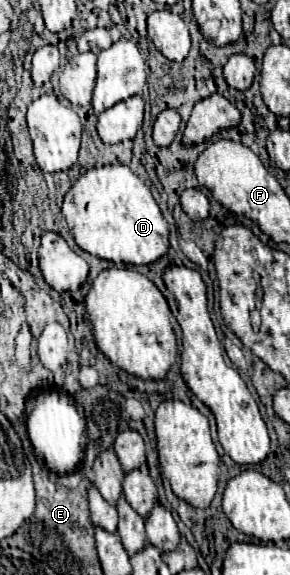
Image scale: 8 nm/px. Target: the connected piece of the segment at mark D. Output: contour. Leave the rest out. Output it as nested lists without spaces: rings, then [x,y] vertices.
[[[124,164],[92,168],[68,190],[62,204],[76,244],[92,256],[124,264],[152,264],[168,252],[168,224],[150,188]]]

